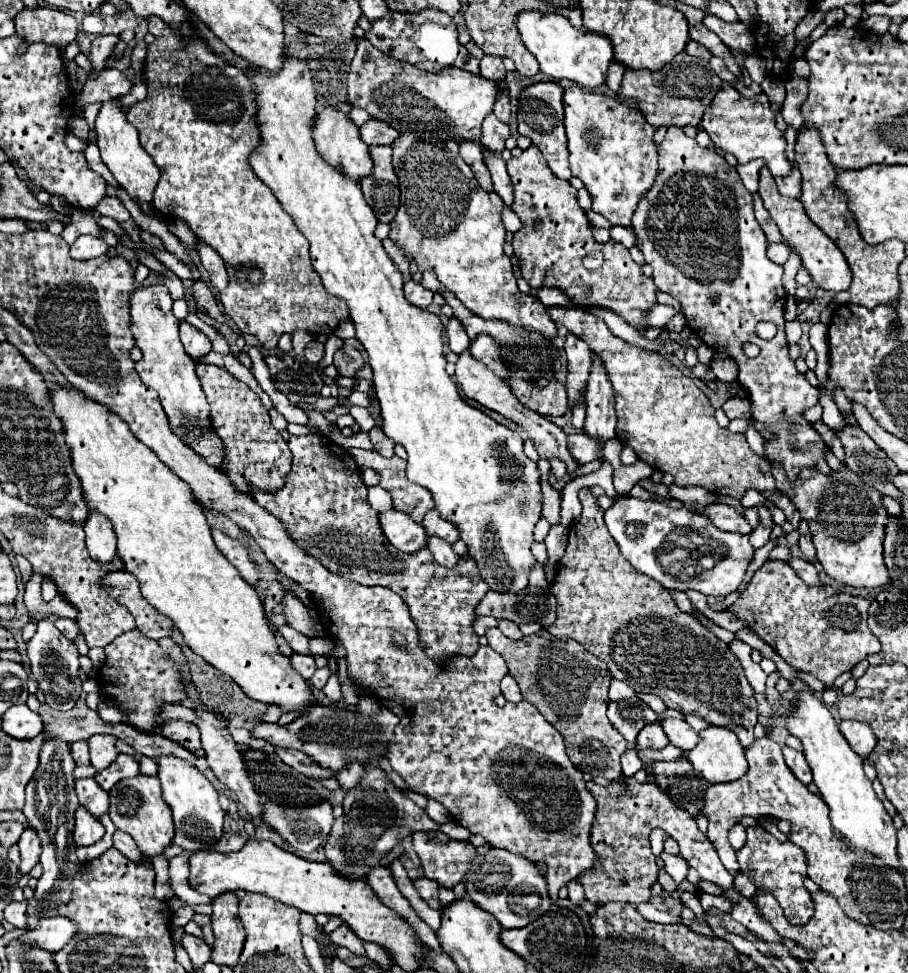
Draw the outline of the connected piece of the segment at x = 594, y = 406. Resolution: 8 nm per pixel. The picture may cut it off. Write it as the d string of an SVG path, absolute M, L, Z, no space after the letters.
M593 354L593 368L587 386L587 418L585 430L591 438L599 438L599 442L607 442L615 438L615 394L611 382L607 380L607 372L603 362Z

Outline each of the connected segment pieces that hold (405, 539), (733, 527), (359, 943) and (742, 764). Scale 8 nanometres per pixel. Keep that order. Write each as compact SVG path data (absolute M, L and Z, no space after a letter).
M387 510L379 514L379 522L387 540L401 552L417 552L427 546L427 536L421 524L411 520L411 516Z
M711 504L711 506L705 506L699 512L705 512L719 530L739 532L739 534L751 534L753 532L751 524L733 506L727 506L727 504Z
M341 924L337 930L333 930L333 932L329 934L329 938L331 938L333 944L345 946L345 948L349 948L353 954L359 954L359 956L365 954L365 950L363 950L363 940L359 940L359 938L351 932L351 928L347 928L345 924Z
M709 726L701 730L699 744L685 756L709 784L731 782L747 772L743 746L727 728Z

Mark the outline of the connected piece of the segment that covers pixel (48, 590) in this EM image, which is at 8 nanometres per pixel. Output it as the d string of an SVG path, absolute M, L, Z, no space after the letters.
M44 577L42 583L42 598L44 601L51 601L54 597L59 595L57 586L49 577Z

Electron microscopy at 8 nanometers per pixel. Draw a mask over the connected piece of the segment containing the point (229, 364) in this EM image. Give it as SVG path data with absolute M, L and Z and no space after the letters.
M211 351L207 356L201 358L199 362L224 367L235 378L245 382L260 397L267 411L274 408L269 396L261 389L251 371L244 367L232 353L221 354Z

